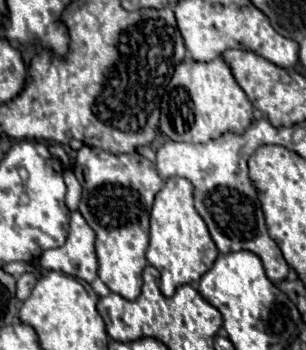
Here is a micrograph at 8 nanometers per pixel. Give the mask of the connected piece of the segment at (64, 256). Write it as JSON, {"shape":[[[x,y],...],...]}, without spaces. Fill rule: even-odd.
{"shape":[[[76,210],[70,218],[70,232],[60,248],[44,250],[40,256],[40,268],[60,270],[74,278],[92,282],[98,276],[98,258],[94,252],[94,230],[86,224],[82,214]]]}

